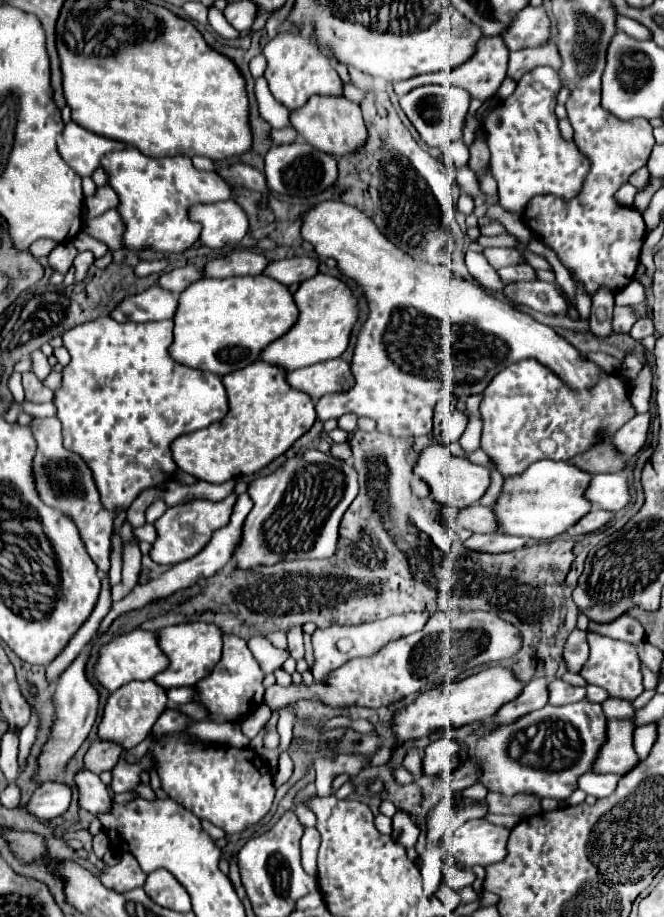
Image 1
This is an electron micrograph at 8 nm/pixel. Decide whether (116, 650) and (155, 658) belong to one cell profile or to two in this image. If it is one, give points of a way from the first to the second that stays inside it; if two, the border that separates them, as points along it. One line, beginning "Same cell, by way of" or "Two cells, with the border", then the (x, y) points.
Same cell, by way of (137, 652)

